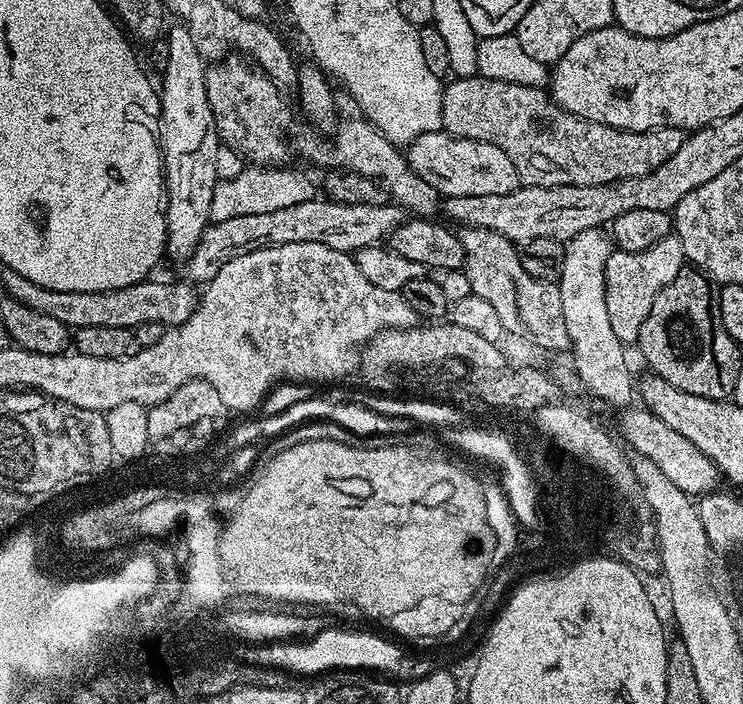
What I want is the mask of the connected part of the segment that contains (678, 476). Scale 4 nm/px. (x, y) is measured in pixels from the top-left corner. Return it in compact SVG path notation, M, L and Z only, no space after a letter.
M643 406L629 407L621 416L624 417L620 420L620 428L637 457L643 457L647 463L658 466L658 470L662 470L667 479L693 498L717 491L718 469L715 462L706 458L706 454L702 454L702 450L698 450L698 446L694 446L690 438L682 438L678 430L670 430L670 426L662 422L662 418Z

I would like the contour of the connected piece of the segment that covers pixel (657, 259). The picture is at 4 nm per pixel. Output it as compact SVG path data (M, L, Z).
M675 234L662 238L662 242L654 242L654 246L646 250L613 250L606 262L606 310L610 310L610 326L614 326L614 334L618 334L624 345L632 346L639 341L642 322L646 322L654 298L658 298L662 286L670 286L670 282L678 278L685 266L682 242Z

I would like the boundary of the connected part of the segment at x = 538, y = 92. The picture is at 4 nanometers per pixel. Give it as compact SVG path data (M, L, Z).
M479 74L464 76L443 89L440 98L440 124L443 131L457 138L481 140L506 150L506 158L514 162L521 181L543 188L554 186L602 186L606 182L618 182L626 178L638 178L658 170L670 154L682 146L686 132L683 128L655 128L645 132L624 132L586 118L578 118L562 110L544 88L518 86L514 82L498 82Z

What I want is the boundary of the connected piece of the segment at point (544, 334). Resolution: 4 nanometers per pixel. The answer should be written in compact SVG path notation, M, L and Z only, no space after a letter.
M461 227L458 232L464 247L463 272L472 287L471 295L494 306L505 333L525 336L532 344L548 352L565 352L570 348L566 318L562 316L562 294L556 284L526 274L520 261L519 247L502 234L485 228Z

